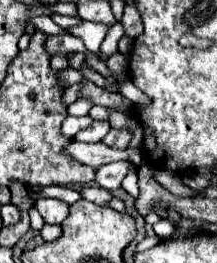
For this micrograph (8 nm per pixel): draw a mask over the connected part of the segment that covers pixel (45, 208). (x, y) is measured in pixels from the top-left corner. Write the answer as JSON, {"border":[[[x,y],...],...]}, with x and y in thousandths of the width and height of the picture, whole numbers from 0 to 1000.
{"border":[[[180,757],[161,787],[180,795],[207,848],[244,848],[244,856],[281,856],[290,833],[318,817],[318,779],[300,779],[272,757]]]}

